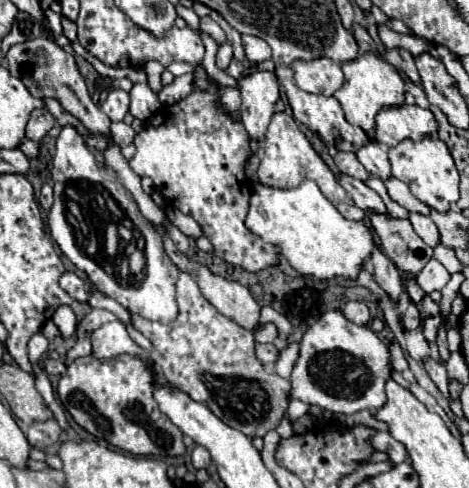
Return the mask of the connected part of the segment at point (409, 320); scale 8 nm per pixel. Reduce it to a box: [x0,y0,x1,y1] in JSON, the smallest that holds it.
[403,303,421,329]

